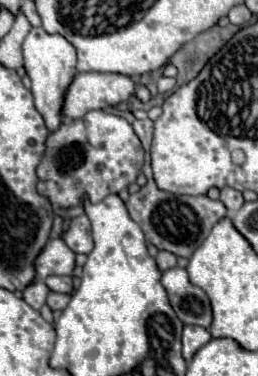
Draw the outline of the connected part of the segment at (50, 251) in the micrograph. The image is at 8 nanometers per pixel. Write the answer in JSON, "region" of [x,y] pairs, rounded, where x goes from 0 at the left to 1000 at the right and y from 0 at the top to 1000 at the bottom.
{"region":[[[190,636],[136,694],[143,742],[174,742],[190,731],[283,731],[283,715],[291,673],[252,652],[244,636]]]}

